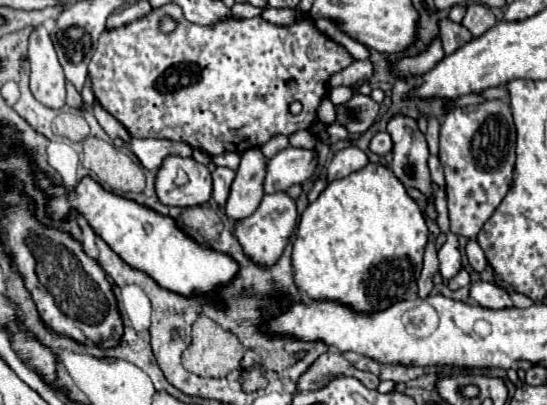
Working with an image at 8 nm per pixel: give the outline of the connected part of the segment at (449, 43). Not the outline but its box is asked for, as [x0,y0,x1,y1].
[439,17,473,55]

